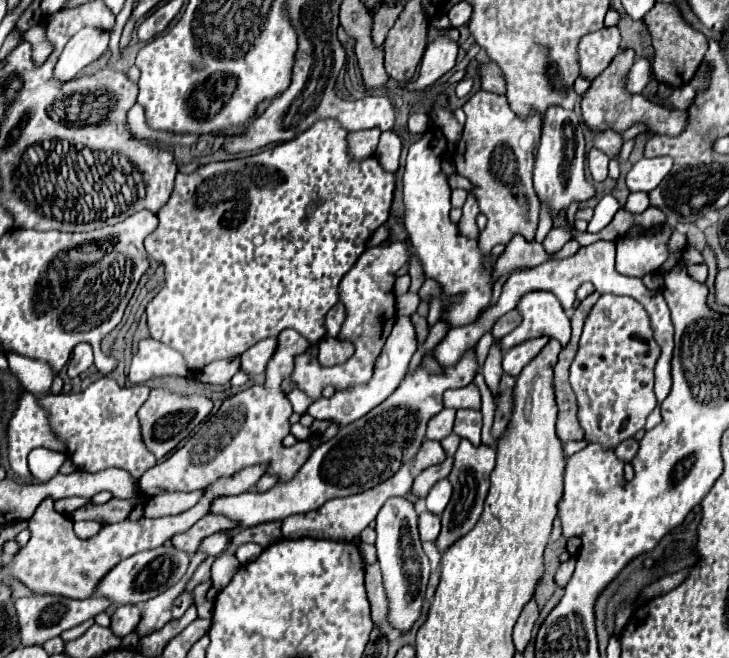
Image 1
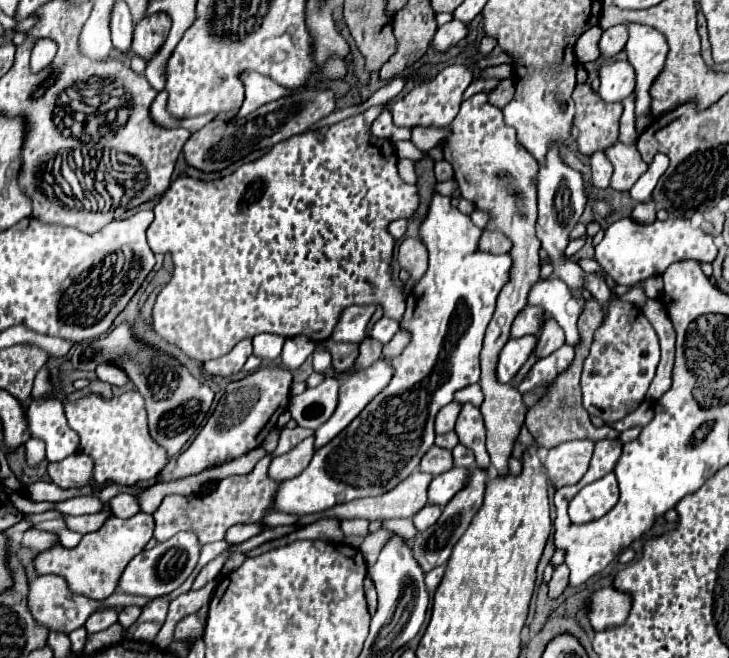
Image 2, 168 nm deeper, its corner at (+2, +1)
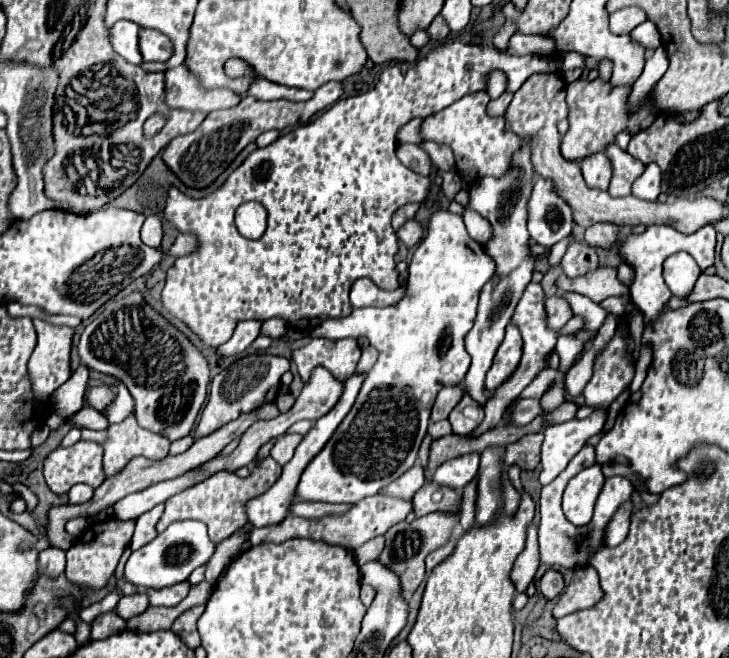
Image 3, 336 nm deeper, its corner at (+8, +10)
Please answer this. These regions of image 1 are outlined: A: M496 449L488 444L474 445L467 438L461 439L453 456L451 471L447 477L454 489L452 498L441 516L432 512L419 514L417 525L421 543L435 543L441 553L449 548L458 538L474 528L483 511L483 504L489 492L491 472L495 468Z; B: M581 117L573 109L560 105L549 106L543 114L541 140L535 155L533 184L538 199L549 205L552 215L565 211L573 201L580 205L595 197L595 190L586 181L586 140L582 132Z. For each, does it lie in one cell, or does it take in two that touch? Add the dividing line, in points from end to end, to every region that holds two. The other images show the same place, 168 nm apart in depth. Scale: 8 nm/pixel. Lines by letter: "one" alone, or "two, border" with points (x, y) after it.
A: two, border (441, 516), (440, 530), (434, 540), (435, 542)
B: one

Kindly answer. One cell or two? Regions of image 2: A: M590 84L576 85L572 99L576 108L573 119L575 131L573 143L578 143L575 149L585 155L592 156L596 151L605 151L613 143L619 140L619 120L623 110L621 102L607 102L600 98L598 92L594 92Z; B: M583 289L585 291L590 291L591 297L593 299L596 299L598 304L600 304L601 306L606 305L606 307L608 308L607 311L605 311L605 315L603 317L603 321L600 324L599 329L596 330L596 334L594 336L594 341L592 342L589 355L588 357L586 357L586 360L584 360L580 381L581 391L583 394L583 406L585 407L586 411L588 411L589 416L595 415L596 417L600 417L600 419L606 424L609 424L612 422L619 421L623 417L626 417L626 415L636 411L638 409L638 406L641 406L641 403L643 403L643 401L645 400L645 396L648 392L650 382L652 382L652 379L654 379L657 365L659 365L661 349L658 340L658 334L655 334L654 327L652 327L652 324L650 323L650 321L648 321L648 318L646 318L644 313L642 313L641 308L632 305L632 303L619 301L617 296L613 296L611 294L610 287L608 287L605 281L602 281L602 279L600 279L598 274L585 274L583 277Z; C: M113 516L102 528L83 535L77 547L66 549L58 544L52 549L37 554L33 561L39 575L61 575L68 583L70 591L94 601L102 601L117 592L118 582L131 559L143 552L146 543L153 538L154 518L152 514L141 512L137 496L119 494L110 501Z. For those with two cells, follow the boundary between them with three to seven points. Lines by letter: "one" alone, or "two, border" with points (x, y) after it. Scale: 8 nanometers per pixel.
A: one
B: one
C: two, border (140, 512), (123, 519), (115, 515), (113, 516)

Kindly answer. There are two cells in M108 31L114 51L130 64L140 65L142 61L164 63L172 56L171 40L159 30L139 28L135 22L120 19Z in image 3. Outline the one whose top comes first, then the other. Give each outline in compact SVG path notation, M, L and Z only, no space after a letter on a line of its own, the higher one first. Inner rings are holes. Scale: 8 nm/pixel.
M120 19L109 28L109 39L114 51L130 64L140 65L139 26L128 19Z
M140 28L139 51L143 61L164 63L172 56L173 44L159 30Z

